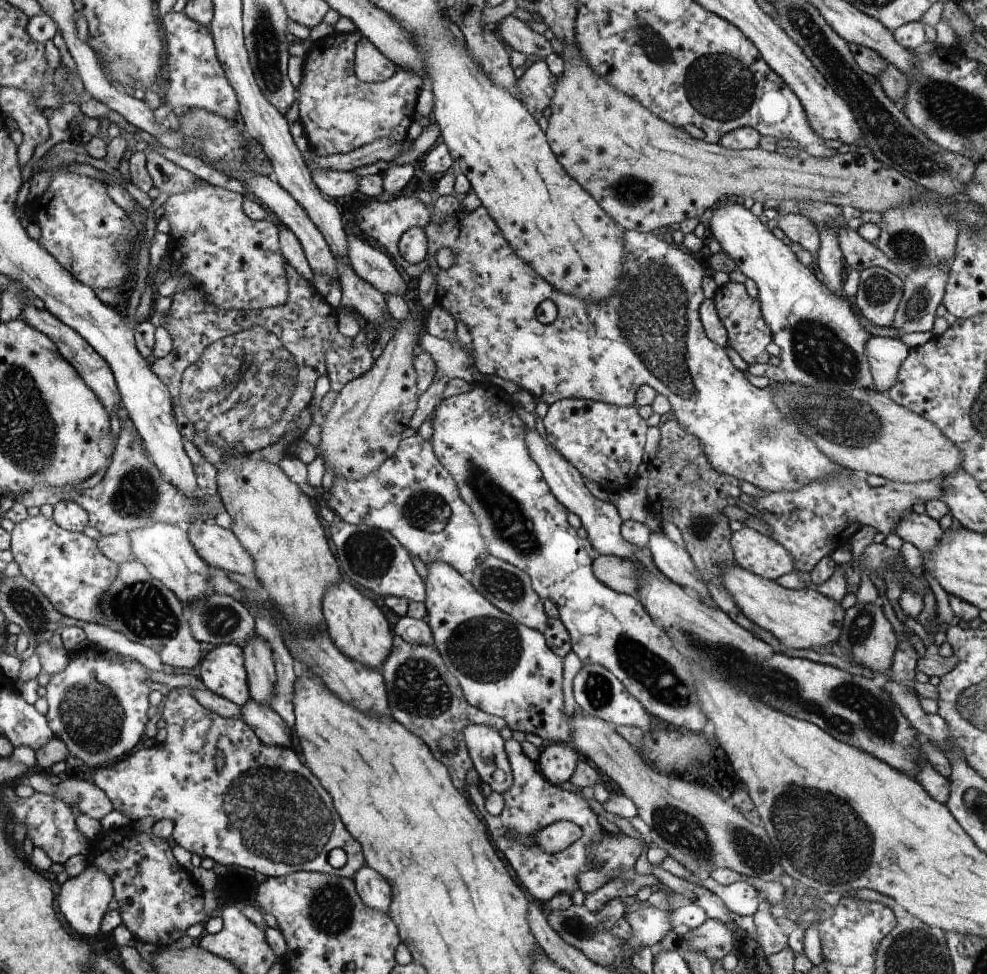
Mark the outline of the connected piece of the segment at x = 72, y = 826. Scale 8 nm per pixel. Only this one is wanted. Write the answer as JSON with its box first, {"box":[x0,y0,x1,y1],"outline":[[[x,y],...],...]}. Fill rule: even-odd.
{"box":[9,791,90,864],"outline":[[[39,791],[30,798],[22,797],[18,802],[9,801],[9,803],[12,807],[10,819],[14,816],[18,822],[26,825],[27,836],[32,838],[34,847],[39,846],[47,852],[53,863],[64,864],[70,857],[86,856],[90,848],[90,839],[76,827],[78,813],[74,805],[67,805],[62,799]]]}

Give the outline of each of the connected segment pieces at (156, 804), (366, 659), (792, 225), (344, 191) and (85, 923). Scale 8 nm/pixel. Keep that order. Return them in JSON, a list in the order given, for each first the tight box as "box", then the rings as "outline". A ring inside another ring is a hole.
[{"box":[74,687,365,879],"outline":[[[175,687],[168,692],[162,716],[166,722],[167,739],[164,742],[157,742],[154,746],[142,746],[128,758],[123,758],[120,762],[115,762],[110,766],[101,766],[90,771],[83,769],[75,770],[74,774],[80,774],[83,777],[89,777],[94,780],[94,784],[106,793],[106,796],[113,804],[114,813],[119,816],[126,815],[129,821],[137,821],[146,816],[152,816],[156,820],[170,818],[174,824],[172,840],[182,846],[192,854],[198,854],[202,859],[212,858],[214,862],[224,866],[244,866],[254,872],[260,872],[267,877],[281,877],[296,871],[316,871],[317,873],[326,873],[335,877],[346,877],[353,879],[355,874],[365,865],[365,855],[361,843],[349,833],[345,823],[341,821],[341,815],[338,814],[333,805],[333,797],[322,786],[320,779],[309,769],[309,766],[303,765],[298,755],[290,749],[282,746],[268,746],[257,737],[257,733],[249,723],[242,719],[229,719],[219,715],[215,711],[202,706],[201,702],[193,695],[193,690],[188,687]],[[333,848],[342,848],[347,854],[347,862],[341,869],[335,869],[328,863],[328,852]]]},{"box":[324,581,393,670],"outline":[[[342,581],[332,585],[325,594],[324,615],[326,630],[332,636],[333,643],[348,658],[359,662],[362,666],[374,670],[381,670],[385,660],[393,650],[390,624],[382,610],[374,604],[374,597],[350,581]]]},{"box":[777,213,821,255],"outline":[[[789,213],[781,215],[777,221],[778,230],[781,234],[786,234],[790,240],[798,242],[804,249],[816,255],[821,243],[817,224],[800,214]]]},{"box":[312,170,362,198],"outline":[[[314,170],[312,178],[324,194],[336,198],[352,194],[356,190],[359,190],[359,182],[362,177],[356,175],[354,171]]]},{"box":[58,863,113,938],"outline":[[[90,863],[78,876],[70,877],[61,885],[58,892],[58,910],[61,910],[62,918],[66,924],[79,937],[92,938],[101,930],[101,922],[108,912],[108,904],[113,898],[113,881],[98,867]]]}]

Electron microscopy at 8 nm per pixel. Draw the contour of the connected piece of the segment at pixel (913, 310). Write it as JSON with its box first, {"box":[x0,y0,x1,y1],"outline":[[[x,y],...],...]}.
{"box":[892,266,949,336],"outline":[[[933,266],[918,267],[912,271],[909,275],[903,277],[903,298],[899,302],[895,318],[892,323],[899,332],[899,336],[908,334],[910,332],[928,332],[933,330],[935,324],[936,309],[943,302],[943,296],[945,295],[945,286],[949,279],[948,268],[936,266],[938,270],[933,270]]]}

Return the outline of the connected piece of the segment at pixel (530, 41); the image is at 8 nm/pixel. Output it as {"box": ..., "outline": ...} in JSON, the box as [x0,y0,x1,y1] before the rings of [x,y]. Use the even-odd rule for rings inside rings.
{"box":[498,15,552,60],"outline":[[[506,15],[498,22],[498,32],[510,50],[529,56],[540,56],[542,60],[552,54],[550,41],[543,34],[533,31],[525,21],[514,15]]]}

